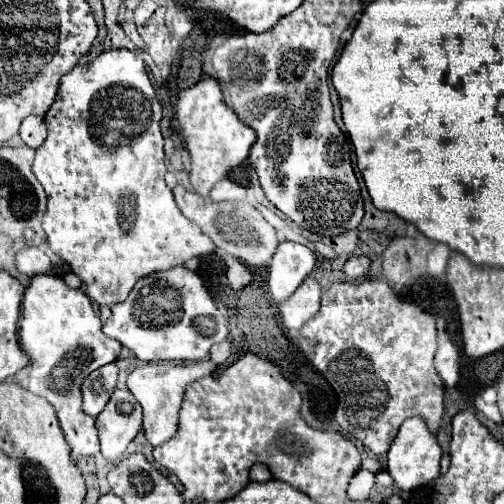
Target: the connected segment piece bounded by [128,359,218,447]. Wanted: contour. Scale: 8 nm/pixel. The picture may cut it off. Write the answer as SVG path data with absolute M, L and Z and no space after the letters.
M198 361L190 365L170 365L170 363L148 363L134 369L128 375L128 389L136 397L136 401L144 409L144 435L152 447L158 447L170 441L178 429L178 409L182 403L182 395L192 381L208 377L216 371L216 363Z

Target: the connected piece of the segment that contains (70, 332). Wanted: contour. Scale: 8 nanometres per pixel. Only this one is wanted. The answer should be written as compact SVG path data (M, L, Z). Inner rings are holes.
M34 275L22 301L20 345L30 357L30 375L36 375L36 379L28 381L28 389L54 405L72 459L96 455L100 451L96 419L84 413L78 389L94 369L116 361L122 345L102 333L102 321L94 313L90 297L82 289L70 289L60 275Z

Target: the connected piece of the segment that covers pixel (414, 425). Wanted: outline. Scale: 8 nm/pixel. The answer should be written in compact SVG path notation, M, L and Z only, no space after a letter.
M412 417L406 419L388 451L388 473L394 479L394 485L400 493L412 493L418 487L434 481L440 473L440 457L442 457L442 449L436 441L436 437L432 437L432 433L428 431L426 423L420 417Z

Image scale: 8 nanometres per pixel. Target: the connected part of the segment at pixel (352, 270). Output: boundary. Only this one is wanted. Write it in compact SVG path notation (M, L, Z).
M360 255L360 257L348 257L346 259L346 263L344 263L344 275L346 275L346 279L358 279L358 277L364 277L366 273L368 273L368 269L370 269L370 259L368 257L364 257L364 255Z

